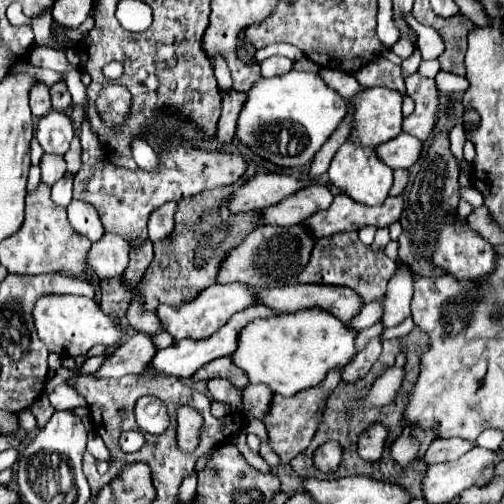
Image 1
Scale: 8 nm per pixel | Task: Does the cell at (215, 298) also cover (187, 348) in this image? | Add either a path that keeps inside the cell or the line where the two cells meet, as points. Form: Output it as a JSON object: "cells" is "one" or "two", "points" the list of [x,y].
{"cells":"two","points":[[175,341],[185,338],[203,339],[210,337],[211,334],[221,329],[226,323],[229,323],[236,313],[260,303]]}

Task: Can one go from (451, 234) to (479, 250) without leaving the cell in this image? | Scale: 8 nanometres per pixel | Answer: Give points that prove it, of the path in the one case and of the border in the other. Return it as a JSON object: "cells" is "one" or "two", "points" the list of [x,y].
{"cells":"one","points":[[462,245]]}

